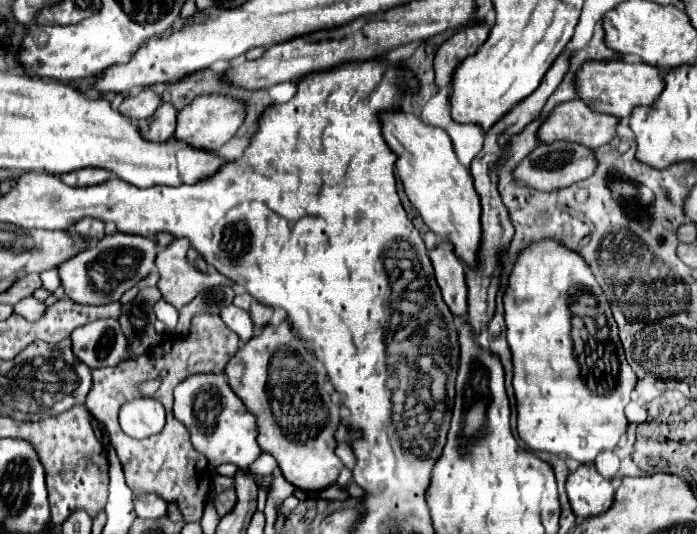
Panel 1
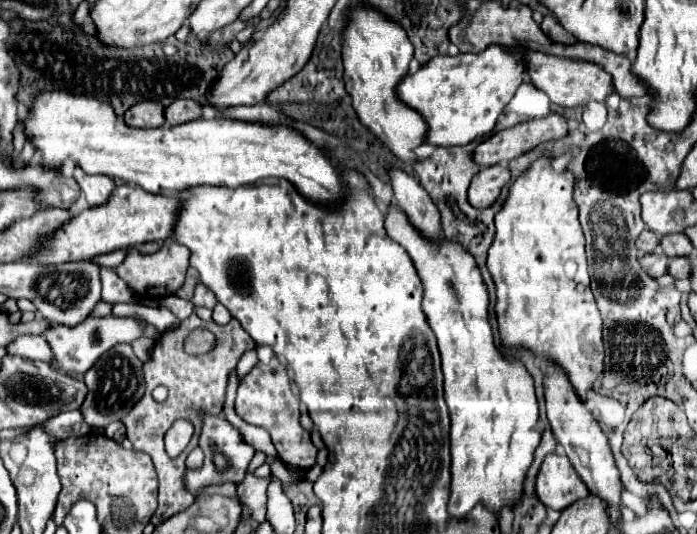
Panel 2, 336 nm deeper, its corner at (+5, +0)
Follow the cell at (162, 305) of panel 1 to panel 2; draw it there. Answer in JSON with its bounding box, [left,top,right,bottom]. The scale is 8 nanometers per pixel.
[101,267,135,303]

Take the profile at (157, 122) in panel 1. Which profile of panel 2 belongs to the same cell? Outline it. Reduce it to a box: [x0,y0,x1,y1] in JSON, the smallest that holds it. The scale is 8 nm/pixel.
[165,99,203,125]

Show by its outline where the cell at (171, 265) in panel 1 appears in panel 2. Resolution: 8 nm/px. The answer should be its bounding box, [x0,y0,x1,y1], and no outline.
[115,237,189,297]

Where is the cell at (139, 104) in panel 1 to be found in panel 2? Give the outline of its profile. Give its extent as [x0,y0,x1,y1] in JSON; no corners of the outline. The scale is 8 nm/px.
[125,101,165,129]

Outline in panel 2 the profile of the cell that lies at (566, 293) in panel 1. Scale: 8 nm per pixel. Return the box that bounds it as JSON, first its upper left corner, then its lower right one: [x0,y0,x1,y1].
[487,157,603,399]

